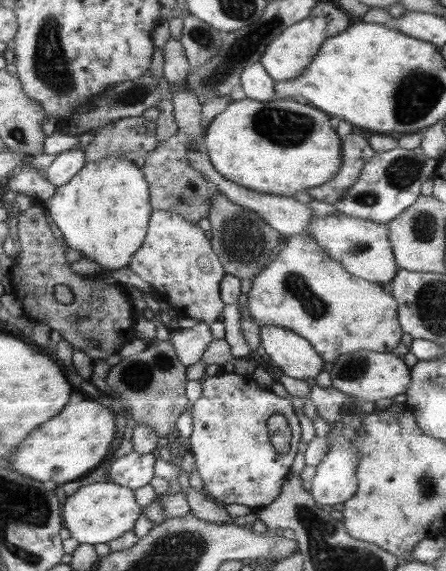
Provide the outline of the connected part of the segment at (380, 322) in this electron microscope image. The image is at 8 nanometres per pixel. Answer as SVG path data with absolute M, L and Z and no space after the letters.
M308 234L292 235L287 237L286 246L283 250L279 251L279 254L272 260L267 267L264 267L261 273L256 276L252 281L251 291L247 293L247 306L245 309L249 311L251 318L260 325L279 325L280 327L286 327L291 329L294 333L300 334L300 337L310 342L310 345L316 350L316 353L323 359L323 361L334 362L344 355L344 353L352 353L360 349L366 351L375 351L378 353L391 353L391 351L397 347L400 343L403 331L398 321L397 316L397 301L392 297L390 290L384 289L384 287L371 283L370 281L362 280L360 277L354 277L341 266L339 261L333 260L327 256L324 248L318 245L312 236Z

